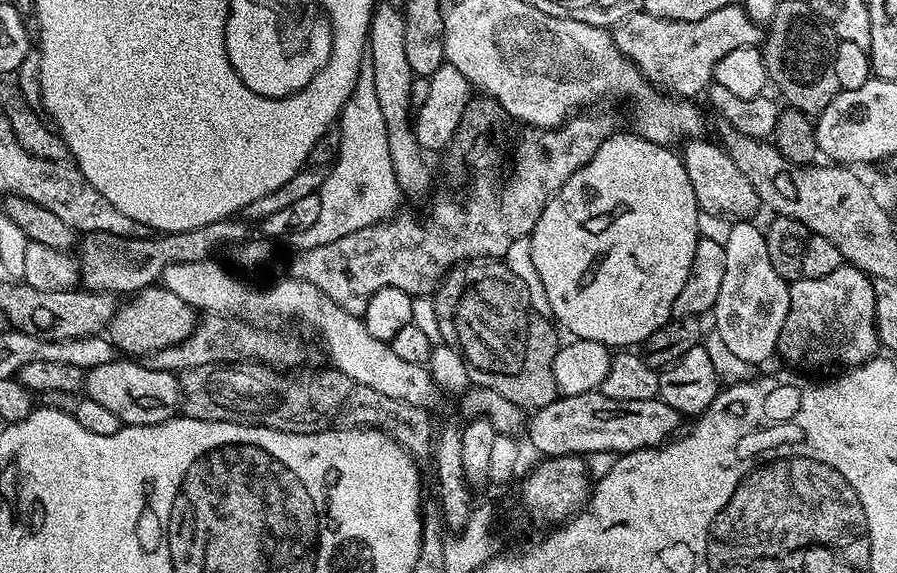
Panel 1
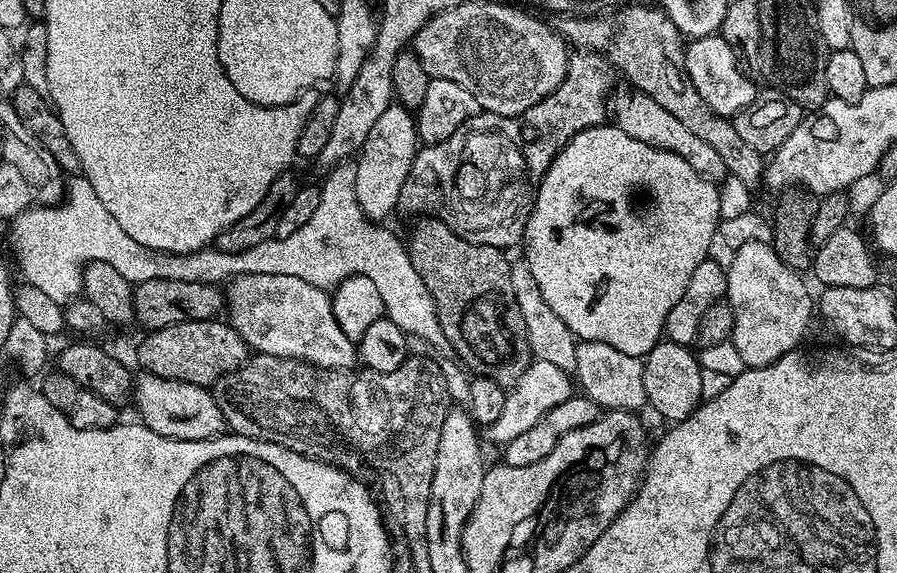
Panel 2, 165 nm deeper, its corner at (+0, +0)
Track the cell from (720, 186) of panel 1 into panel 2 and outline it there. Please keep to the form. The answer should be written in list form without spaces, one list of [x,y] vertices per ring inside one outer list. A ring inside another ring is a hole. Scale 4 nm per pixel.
[[[627,90],[628,92],[611,93],[610,96],[610,120],[615,127],[621,128],[630,138],[638,138],[638,142],[646,142],[655,148],[666,150],[670,154],[678,154],[678,158],[686,158],[690,166],[699,176],[704,176],[713,182],[720,182],[728,176],[722,157],[708,145],[698,134],[694,134],[683,122],[678,122],[670,110],[658,106],[654,98],[646,92],[639,90]]]

